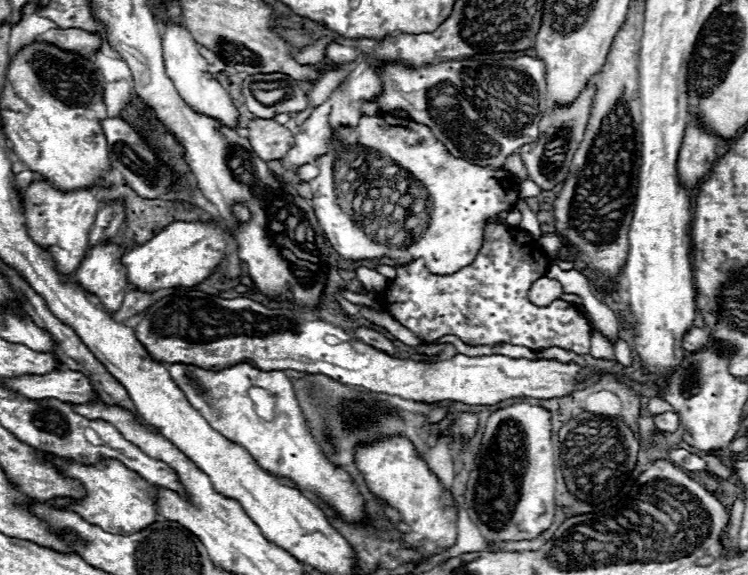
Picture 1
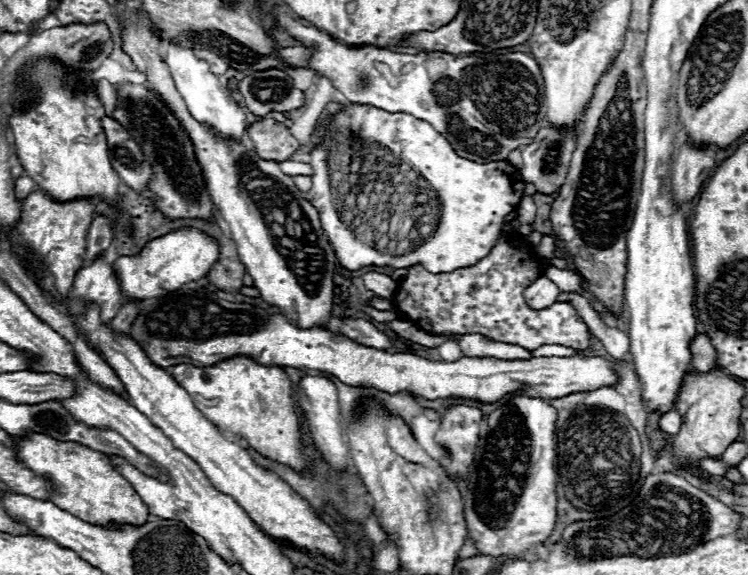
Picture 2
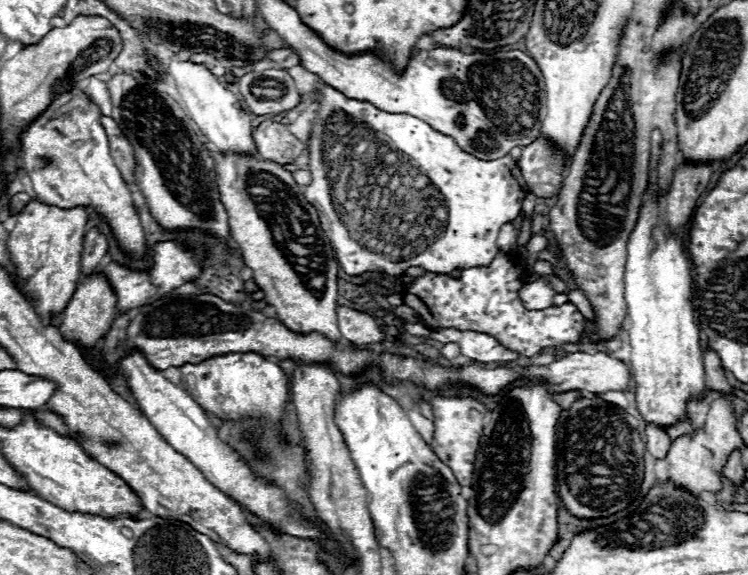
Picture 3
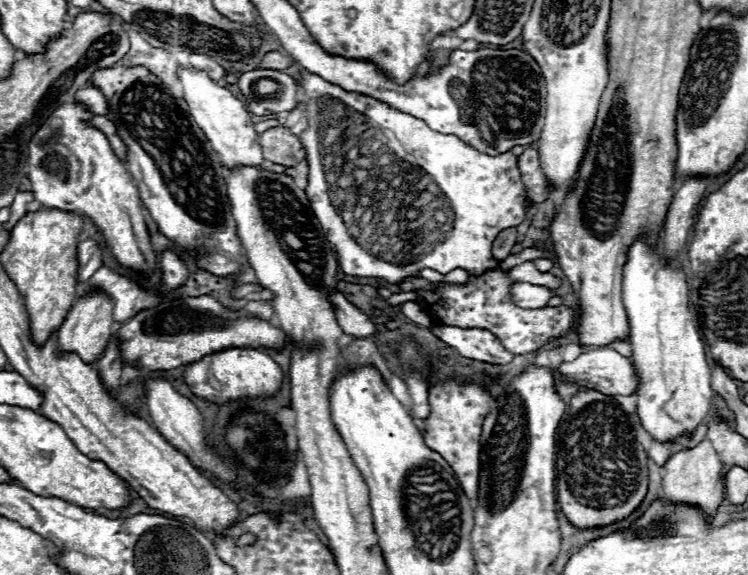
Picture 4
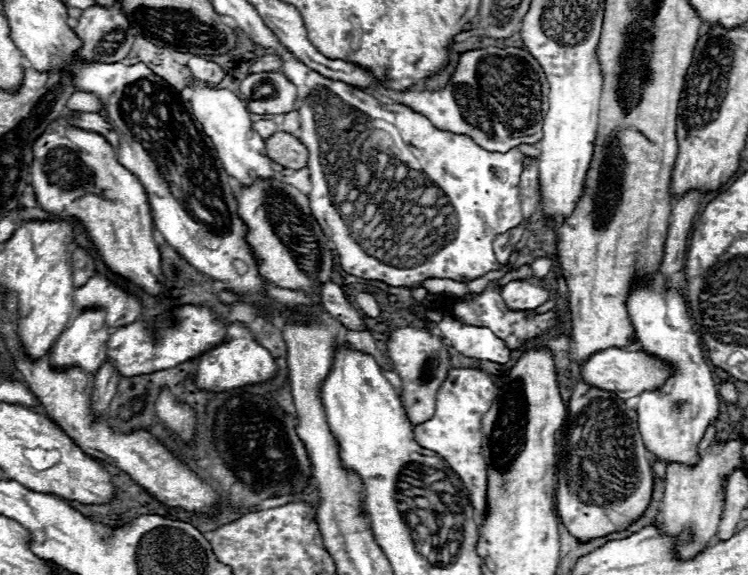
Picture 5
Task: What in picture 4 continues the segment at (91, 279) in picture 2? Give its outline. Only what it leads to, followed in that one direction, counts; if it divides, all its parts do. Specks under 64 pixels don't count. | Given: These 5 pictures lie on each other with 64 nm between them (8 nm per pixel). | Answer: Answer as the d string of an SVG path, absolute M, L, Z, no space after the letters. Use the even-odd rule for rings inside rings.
M90 292L90 294L82 294L76 298L76 302L72 304L70 312L66 314L62 326L58 328L58 342L62 350L70 350L76 352L86 364L96 362L96 358L102 354L102 350L106 348L110 336L112 336L112 298L106 292Z

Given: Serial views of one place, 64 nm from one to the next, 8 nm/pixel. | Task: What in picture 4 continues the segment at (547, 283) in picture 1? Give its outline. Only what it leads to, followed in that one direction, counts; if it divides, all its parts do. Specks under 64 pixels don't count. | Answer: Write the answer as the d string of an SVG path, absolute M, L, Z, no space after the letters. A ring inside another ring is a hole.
M516 282L512 288L512 294L514 294L514 302L520 308L530 308L530 310L546 308L548 300L552 298L552 290L548 290L546 286L536 286L528 282Z

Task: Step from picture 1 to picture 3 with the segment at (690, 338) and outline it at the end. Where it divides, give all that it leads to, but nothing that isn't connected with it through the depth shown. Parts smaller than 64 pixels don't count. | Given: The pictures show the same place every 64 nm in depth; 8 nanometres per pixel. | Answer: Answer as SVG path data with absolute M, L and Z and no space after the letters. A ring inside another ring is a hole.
M712 348L702 350L702 362L704 362L704 370L706 370L706 384L716 390L730 390L730 384L726 380L720 358L714 354Z

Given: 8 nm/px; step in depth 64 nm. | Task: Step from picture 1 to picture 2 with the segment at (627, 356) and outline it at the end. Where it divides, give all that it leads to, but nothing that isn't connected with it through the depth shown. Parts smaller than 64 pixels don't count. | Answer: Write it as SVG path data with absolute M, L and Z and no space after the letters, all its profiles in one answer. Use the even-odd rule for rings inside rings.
M572 292L568 296L570 296L568 302L578 310L578 314L582 316L582 320L588 324L590 334L596 336L604 344L604 348L606 348L606 352L610 356L614 356L616 360L624 360L626 354L630 352L630 340L628 340L628 336L622 334L620 330L604 324L604 320L598 318L598 314L592 310L592 306L588 304L588 300L584 296L572 294Z

